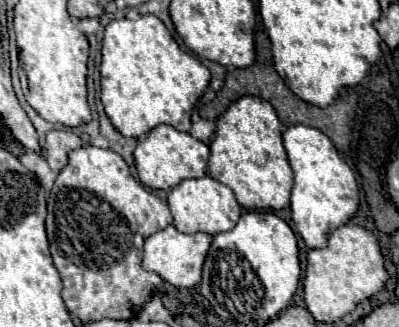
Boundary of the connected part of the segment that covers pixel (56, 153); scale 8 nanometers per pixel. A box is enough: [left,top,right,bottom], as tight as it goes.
[45,130,83,172]

